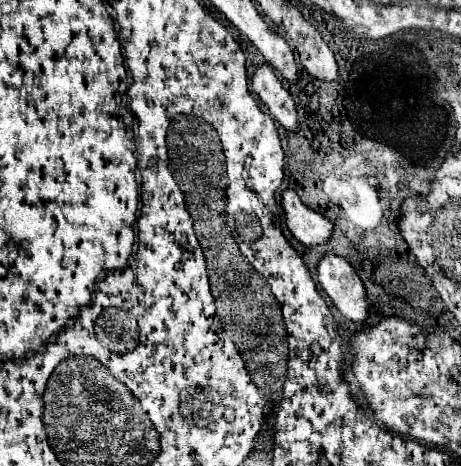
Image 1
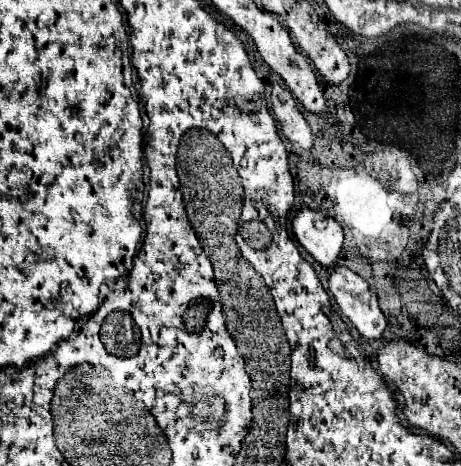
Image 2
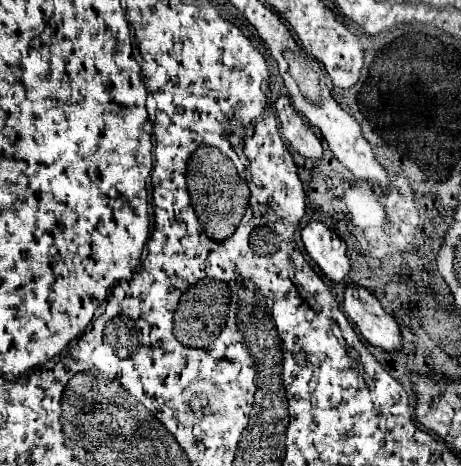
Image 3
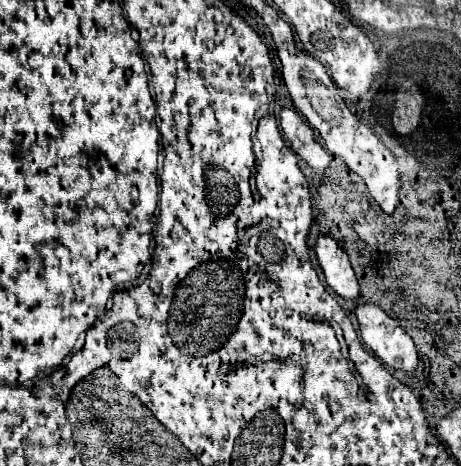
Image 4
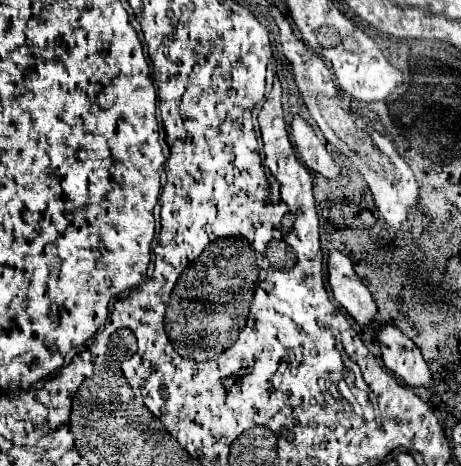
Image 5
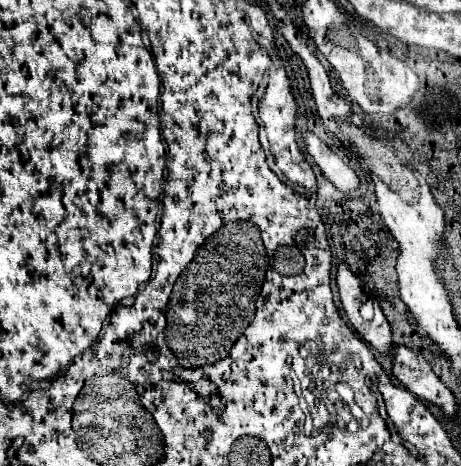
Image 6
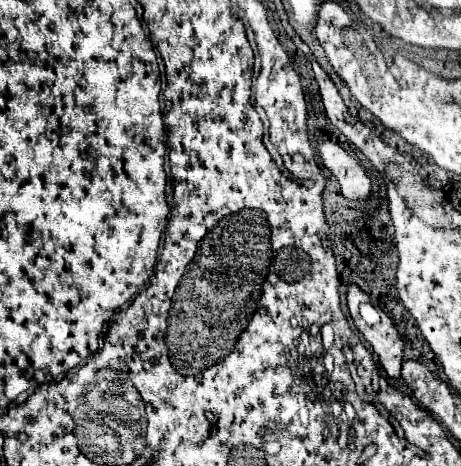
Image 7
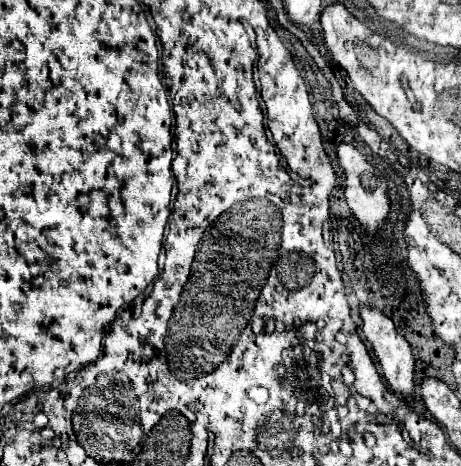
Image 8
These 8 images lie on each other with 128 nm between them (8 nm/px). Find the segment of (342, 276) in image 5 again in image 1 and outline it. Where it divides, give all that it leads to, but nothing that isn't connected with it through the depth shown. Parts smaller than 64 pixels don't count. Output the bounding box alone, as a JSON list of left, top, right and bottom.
[282,190,334,248]

